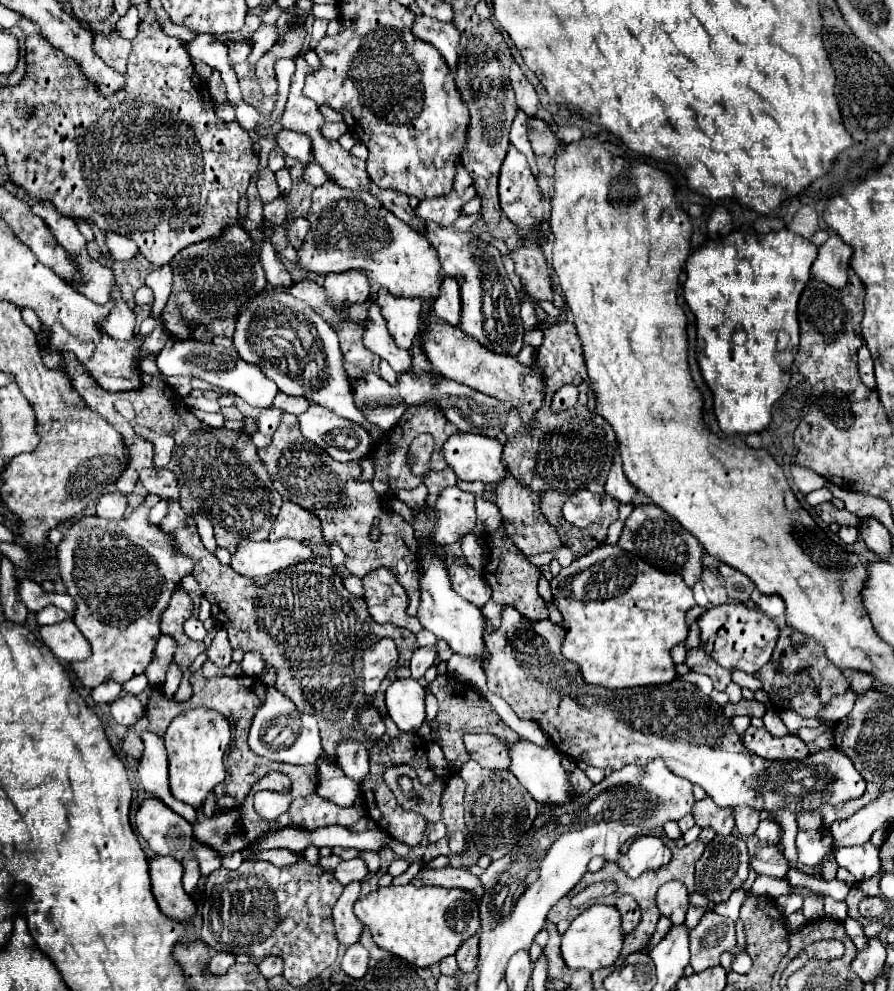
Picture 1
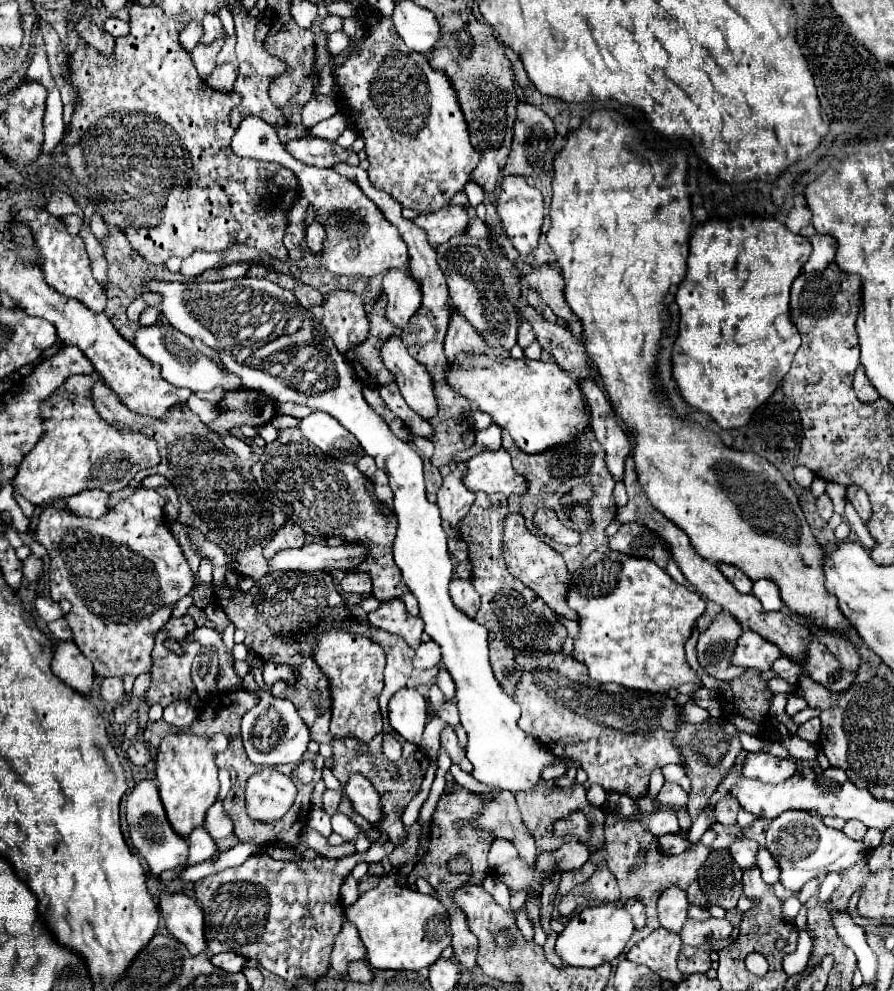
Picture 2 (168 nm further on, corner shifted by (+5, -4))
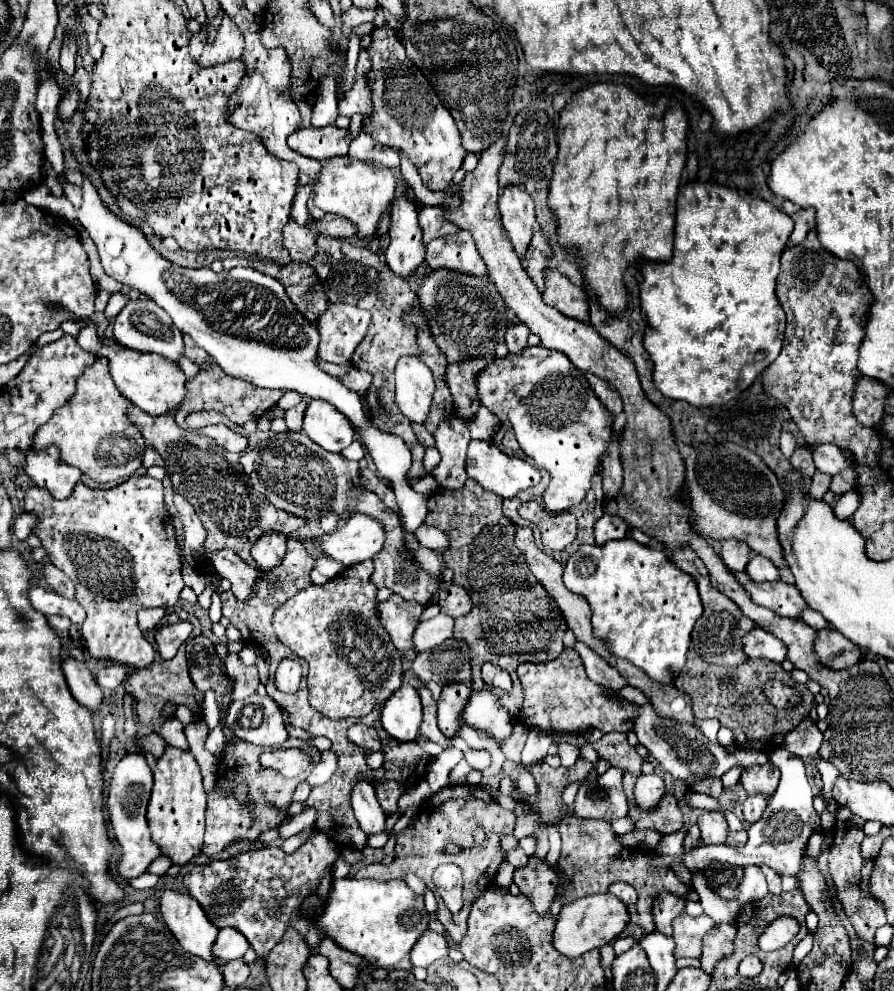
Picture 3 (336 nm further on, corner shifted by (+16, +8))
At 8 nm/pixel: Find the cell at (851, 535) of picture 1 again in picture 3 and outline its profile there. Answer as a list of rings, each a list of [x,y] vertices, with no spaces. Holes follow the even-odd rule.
[[[852,489],[852,491],[838,497],[838,501],[834,505],[834,515],[840,519],[852,519],[858,505],[860,505],[860,495]]]

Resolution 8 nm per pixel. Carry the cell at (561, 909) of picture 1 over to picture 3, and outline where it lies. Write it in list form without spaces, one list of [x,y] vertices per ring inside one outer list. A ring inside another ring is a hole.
[[[575,815],[566,816],[561,820],[558,831],[562,840],[561,854],[562,861],[566,863],[566,859],[574,859],[576,861],[576,885],[572,885],[572,874],[570,882],[564,888],[558,889],[560,899],[564,904],[575,901],[586,895],[595,893],[605,893],[608,891],[608,885],[614,881],[624,881],[636,887],[638,891],[638,901],[636,905],[628,907],[632,921],[628,929],[634,929],[640,935],[626,935],[632,939],[642,939],[644,935],[654,931],[654,917],[652,917],[652,903],[656,899],[656,895],[660,891],[670,891],[674,895],[684,895],[686,891],[690,891],[690,887],[686,887],[674,871],[648,871],[648,855],[642,853],[640,849],[628,847],[624,845],[618,835],[614,833],[614,829],[610,827],[608,821],[594,821],[594,819],[584,819]],[[570,829],[570,833],[568,833]]]

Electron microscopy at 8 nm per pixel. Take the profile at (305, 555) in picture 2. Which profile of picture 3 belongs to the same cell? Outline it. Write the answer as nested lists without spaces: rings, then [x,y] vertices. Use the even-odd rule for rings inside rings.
[[[356,513],[342,529],[320,537],[318,545],[322,553],[350,567],[352,563],[360,563],[378,555],[384,539],[384,527],[380,521],[370,515]]]

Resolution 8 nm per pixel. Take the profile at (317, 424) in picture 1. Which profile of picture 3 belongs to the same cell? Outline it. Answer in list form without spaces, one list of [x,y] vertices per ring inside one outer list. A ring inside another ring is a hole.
[[[326,401],[310,403],[304,415],[302,433],[306,433],[322,449],[332,453],[340,453],[342,449],[346,449],[356,435],[352,423]]]

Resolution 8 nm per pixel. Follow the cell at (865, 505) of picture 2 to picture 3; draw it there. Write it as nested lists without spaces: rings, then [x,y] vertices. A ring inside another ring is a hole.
[[[818,445],[812,451],[812,457],[814,457],[816,469],[822,473],[830,473],[830,475],[836,475],[844,467],[850,465],[848,459],[840,453],[840,449],[836,445]]]

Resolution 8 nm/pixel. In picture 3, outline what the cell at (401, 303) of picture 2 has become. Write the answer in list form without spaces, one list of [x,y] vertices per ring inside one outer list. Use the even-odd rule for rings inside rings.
[[[410,197],[394,199],[390,207],[390,245],[386,249],[386,265],[400,277],[408,277],[424,261],[422,233],[418,227],[418,211]]]

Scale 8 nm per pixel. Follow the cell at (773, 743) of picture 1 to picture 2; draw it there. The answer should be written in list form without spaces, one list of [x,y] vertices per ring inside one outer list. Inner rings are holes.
[[[765,751],[747,753],[743,763],[743,775],[751,779],[759,779],[763,783],[781,783],[795,773],[795,759],[775,757]]]

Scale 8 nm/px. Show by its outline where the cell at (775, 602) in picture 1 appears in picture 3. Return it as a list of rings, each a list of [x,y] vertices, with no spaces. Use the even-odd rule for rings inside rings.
[[[752,555],[750,561],[748,561],[746,571],[748,571],[748,575],[756,583],[762,583],[762,581],[778,581],[780,579],[776,565],[770,559],[764,559],[762,555]]]

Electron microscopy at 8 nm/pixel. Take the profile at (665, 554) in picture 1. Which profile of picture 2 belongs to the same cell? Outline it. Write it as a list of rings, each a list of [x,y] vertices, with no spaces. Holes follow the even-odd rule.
[[[637,521],[623,523],[619,531],[609,537],[609,547],[631,557],[651,559],[659,567],[667,567],[667,563],[671,561],[671,549],[667,547],[667,541]]]

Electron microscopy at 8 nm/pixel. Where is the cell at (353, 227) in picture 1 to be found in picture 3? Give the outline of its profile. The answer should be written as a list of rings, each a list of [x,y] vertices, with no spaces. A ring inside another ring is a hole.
[[[336,155],[322,163],[322,179],[314,185],[314,203],[322,211],[332,211],[350,219],[358,227],[358,237],[368,245],[378,229],[378,221],[384,209],[390,207],[396,191],[396,177],[388,169],[378,169],[370,163],[354,159],[350,155]]]

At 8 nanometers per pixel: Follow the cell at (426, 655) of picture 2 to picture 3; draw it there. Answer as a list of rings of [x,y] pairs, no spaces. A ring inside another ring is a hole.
[[[440,613],[434,619],[422,621],[414,633],[414,643],[416,643],[416,653],[424,653],[430,651],[432,647],[436,647],[438,643],[444,643],[446,639],[452,637],[452,627],[454,627],[454,619]]]

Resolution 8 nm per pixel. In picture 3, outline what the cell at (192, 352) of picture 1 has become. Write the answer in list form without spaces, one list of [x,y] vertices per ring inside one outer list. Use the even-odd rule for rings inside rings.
[[[138,299],[138,301],[126,303],[126,307],[114,319],[114,339],[128,349],[142,351],[142,353],[160,353],[166,359],[172,359],[176,363],[184,355],[182,333],[168,319],[168,315],[162,311],[162,307],[156,307],[156,303],[152,303],[152,299],[146,299],[146,301]]]

